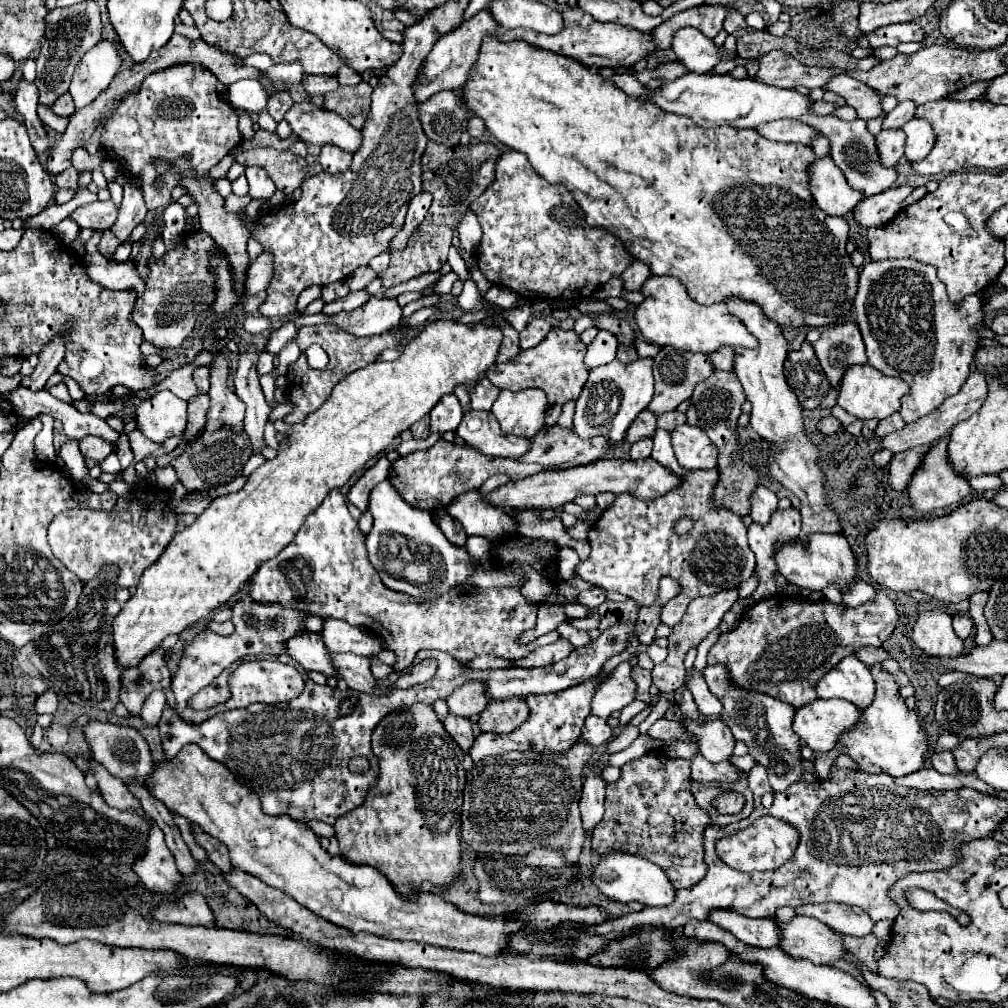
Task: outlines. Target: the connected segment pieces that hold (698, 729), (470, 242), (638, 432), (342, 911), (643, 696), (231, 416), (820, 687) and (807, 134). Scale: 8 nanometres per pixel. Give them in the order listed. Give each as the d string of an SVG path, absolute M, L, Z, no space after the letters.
M684 718L682 724L692 736L696 736L696 744L700 752L704 752L704 758L708 758L710 762L722 762L732 756L736 740L730 728L720 718L710 718L704 724Z
M466 208L466 214L462 216L462 220L458 222L456 226L458 230L458 240L460 240L460 248L466 250L466 252L474 252L478 248L478 242L482 238L482 230L480 230L480 224L476 220L476 214Z
M644 410L644 412L640 412L640 416L636 416L636 420L632 422L632 426L628 428L626 442L634 444L634 442L638 442L644 436L652 436L654 430L656 430L656 416L652 412Z
M188 744L188 750L182 750L184 756L184 770L176 766L176 762L164 762L154 772L150 774L150 794L166 804L168 810L178 812L186 820L198 824L204 832L220 840L228 852L230 852L230 862L260 878L264 884L270 884L272 888L278 888L292 896L298 904L304 908L312 910L316 916L342 926L354 934L358 932L368 932L380 938L390 938L390 940L410 940L410 942L420 942L420 944L432 944L440 948L450 948L450 950L464 950L464 952L476 952L482 956L500 956L502 948L508 942L508 932L518 932L522 926L518 922L502 920L502 918L482 918L482 916L472 916L466 912L460 912L454 908L450 902L442 900L434 892L416 892L414 898L400 896L390 880L378 872L372 866L356 866L346 862L342 856L332 856L328 850L320 846L318 836L298 820L292 820L288 816L268 816L260 810L260 800L258 796L240 786L236 778L230 774L224 764L212 760L206 756L196 744Z
M634 666L632 670L632 678L638 684L638 692L636 692L636 700L642 700L644 703L651 702L650 687L652 685L652 675L650 670L644 670L640 666Z
M214 354L216 360L210 366L212 374L212 386L210 386L210 410L206 420L206 432L216 432L222 426L232 426L234 430L242 430L244 420L244 402L234 394L234 390L228 390L228 366L230 360L222 354Z
M848 656L844 660L840 660L840 664L836 664L836 668L832 668L832 672L826 672L818 682L816 682L816 692L820 698L842 698L852 702L858 708L866 708L872 698L874 698L874 680L870 674L870 668L866 664L862 664L858 658Z
M776 120L768 124L760 124L760 128L754 128L760 136L768 140L778 140L778 142L800 142L808 144L812 138L820 136L816 130L810 126L798 122L798 120Z

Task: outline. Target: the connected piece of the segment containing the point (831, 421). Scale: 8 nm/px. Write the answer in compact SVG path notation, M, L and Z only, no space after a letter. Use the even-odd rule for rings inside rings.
M828 416L828 418L822 418L820 422L818 422L818 430L822 432L822 434L826 434L826 436L830 436L830 434L834 434L836 430L840 428L840 422L834 418L834 416Z

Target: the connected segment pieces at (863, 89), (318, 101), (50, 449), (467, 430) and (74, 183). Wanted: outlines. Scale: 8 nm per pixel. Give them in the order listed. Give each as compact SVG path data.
M848 74L832 76L832 80L828 80L828 86L824 86L824 90L842 96L846 100L846 104L852 106L858 112L858 118L862 118L862 120L870 120L870 118L876 118L882 114L878 94L870 86L866 86L864 82L848 76Z
M308 74L308 76L304 76L302 84L304 84L304 90L308 94L308 100L314 106L324 108L324 94L328 94L330 90L336 90L338 80L334 76L312 76L312 74Z
M38 416L42 420L42 430L34 439L35 453L38 454L38 458L42 460L48 460L48 462L54 462L56 458L56 450L54 450L54 419L50 416Z
M468 410L456 428L456 434L466 442L466 446L476 448L478 452L492 458L518 458L530 444L526 438L504 434L494 420L492 412Z
M74 167L68 168L60 174L60 176L56 176L56 180L54 180L54 184L58 186L58 188L70 188L70 190L78 190L78 170Z

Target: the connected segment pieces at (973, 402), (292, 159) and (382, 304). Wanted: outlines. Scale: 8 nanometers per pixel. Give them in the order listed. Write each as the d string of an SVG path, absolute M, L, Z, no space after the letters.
M974 370L956 396L950 396L948 400L944 400L944 404L940 404L940 408L936 408L936 412L932 412L932 414L928 414L928 416L924 416L924 418L920 418L920 420L916 420L912 424L906 424L906 428L902 428L898 432L892 432L892 434L884 436L882 438L882 448L890 450L892 454L898 454L898 452L904 452L904 450L910 450L910 448L934 442L938 438L944 438L954 424L970 418L976 412L976 408L980 408L984 404L986 392L988 392L988 388L986 388L984 374L978 372L978 370Z
M252 148L252 150L244 150L240 154L236 154L236 162L242 166L260 166L268 172L268 176L272 178L272 182L276 184L276 188L282 194L292 194L296 188L300 188L300 184L304 182L304 176L308 172L308 162L296 154L292 154L290 150L274 150L274 148Z
M370 298L364 306L352 310L352 312L340 312L329 316L323 313L315 315L296 315L294 324L296 327L301 325L317 325L331 323L354 336L376 336L392 330L400 318L402 318L402 308L398 306L396 300L388 298Z

